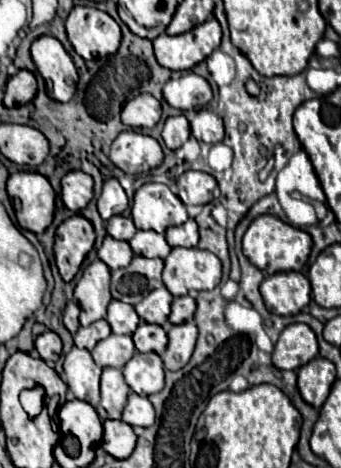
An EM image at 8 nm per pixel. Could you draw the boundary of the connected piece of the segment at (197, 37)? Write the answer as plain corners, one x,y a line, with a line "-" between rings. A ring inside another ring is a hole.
209,18
185,34
161,34
153,40
157,62
169,70
191,70
203,62
219,44
221,26
215,18

